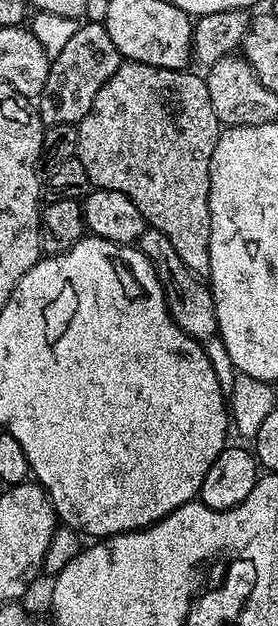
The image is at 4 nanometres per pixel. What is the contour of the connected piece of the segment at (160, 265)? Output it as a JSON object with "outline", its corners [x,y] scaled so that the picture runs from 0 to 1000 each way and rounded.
{"outline":[[[532,363],[504,377],[496,396],[561,428],[561,444],[590,457],[604,500],[626,510],[633,521],[655,529],[669,529],[669,535],[683,535],[723,548],[781,537],[784,503],[770,490],[759,460],[709,438],[691,436],[683,427],[669,427],[669,420],[655,420],[655,414],[640,414],[640,401],[626,401],[612,382],[597,382],[597,375],[583,375],[583,369]]]}

